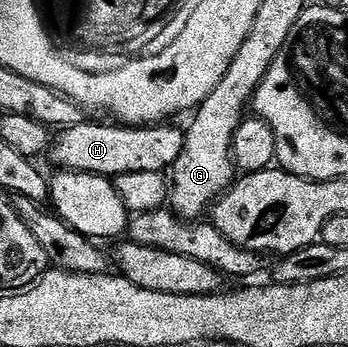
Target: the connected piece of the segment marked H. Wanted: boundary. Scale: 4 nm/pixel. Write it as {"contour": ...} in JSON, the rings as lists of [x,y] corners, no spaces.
{"contour":[[[85,121],[73,127],[63,128],[60,135],[51,140],[50,156],[57,168],[81,171],[91,175],[115,177],[126,173],[167,172],[182,153],[184,131],[172,125],[113,125]]]}

